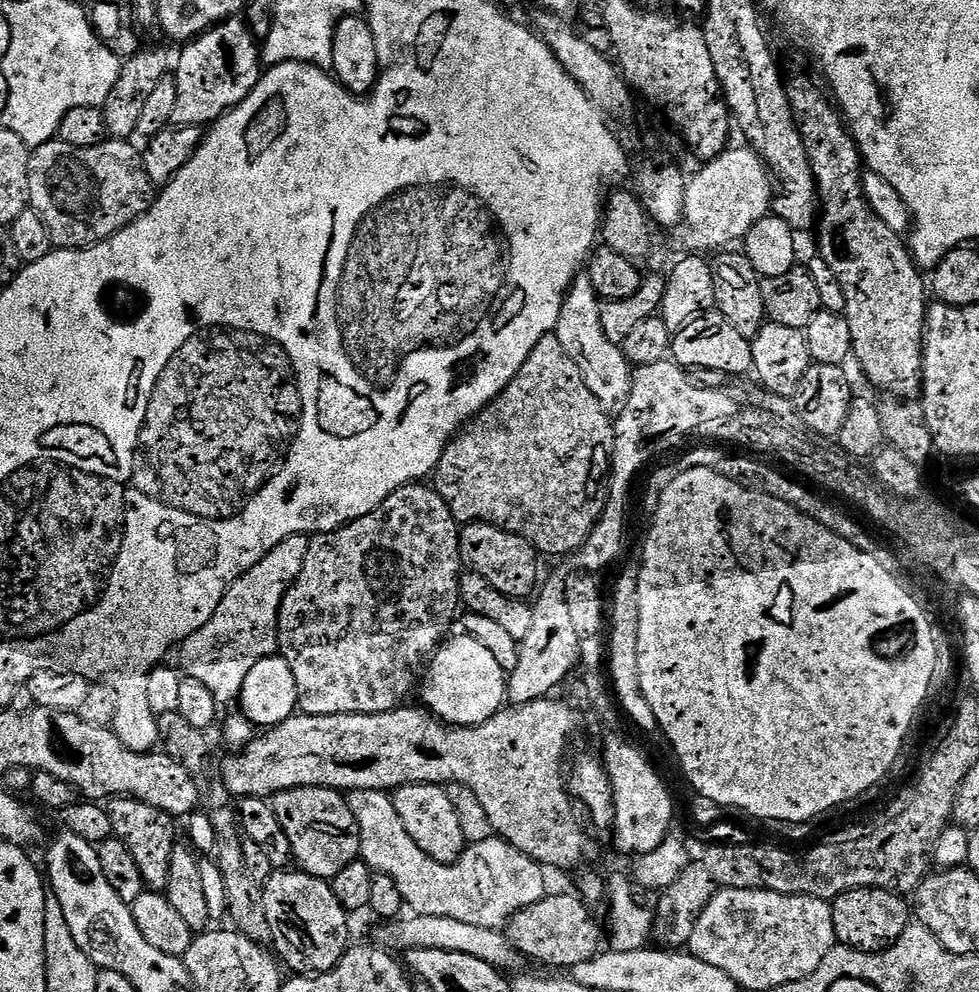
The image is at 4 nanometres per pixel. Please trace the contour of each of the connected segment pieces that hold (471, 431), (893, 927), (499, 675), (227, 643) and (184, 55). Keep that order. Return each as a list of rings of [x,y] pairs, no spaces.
[[[554,334],[544,336],[534,346],[534,350],[526,358],[526,362],[511,382],[492,399],[477,416],[473,416],[455,436],[452,441],[444,447],[442,458],[438,462],[434,473],[434,487],[436,493],[446,502],[446,506],[452,511],[453,520],[461,525],[465,524],[494,524],[497,528],[504,528],[513,532],[515,536],[526,538],[532,543],[537,553],[548,556],[567,557],[569,554],[579,553],[583,549],[586,538],[594,530],[594,526],[600,521],[604,513],[605,493],[601,491],[602,481],[606,476],[606,469],[610,464],[610,416],[600,407],[600,403],[592,394],[584,382],[584,376],[578,370],[578,366],[562,350],[562,342]]]
[[[859,888],[831,901],[832,921],[837,941],[853,952],[875,954],[892,947],[897,938],[910,924],[910,908],[903,904],[901,897],[894,892],[877,888]]]
[[[459,635],[445,639],[431,657],[422,680],[422,704],[445,725],[469,728],[471,724],[486,722],[493,714],[501,711],[506,700],[506,672],[479,641],[471,635]]]
[[[291,536],[282,541],[270,554],[262,558],[262,562],[255,564],[253,568],[237,578],[228,588],[228,593],[222,598],[218,610],[197,632],[188,637],[179,645],[180,664],[183,675],[190,680],[196,680],[201,686],[213,695],[217,705],[223,706],[237,699],[242,690],[246,674],[250,673],[254,665],[268,656],[275,656],[278,652],[278,629],[276,623],[280,617],[282,598],[290,590],[290,586],[302,574],[302,562],[306,562],[306,550],[308,549],[308,536]]]
[[[233,18],[216,24],[200,36],[187,41],[174,60],[174,79],[176,82],[176,101],[172,124],[185,128],[211,126],[221,120],[234,106],[238,106],[254,90],[262,75],[262,52],[252,41],[252,32],[243,24],[243,19]]]

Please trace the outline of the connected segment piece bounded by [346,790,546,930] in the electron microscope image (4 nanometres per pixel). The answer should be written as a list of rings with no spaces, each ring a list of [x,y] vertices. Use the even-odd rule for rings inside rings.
[[[362,790],[346,796],[348,808],[356,819],[360,831],[359,859],[366,863],[373,873],[387,876],[395,884],[401,901],[409,913],[417,916],[437,916],[440,920],[452,920],[455,924],[469,924],[483,928],[503,929],[516,912],[537,904],[546,895],[541,865],[524,856],[499,838],[489,838],[477,844],[468,844],[464,853],[453,864],[438,864],[415,844],[404,832],[396,819],[396,811],[389,793]]]

